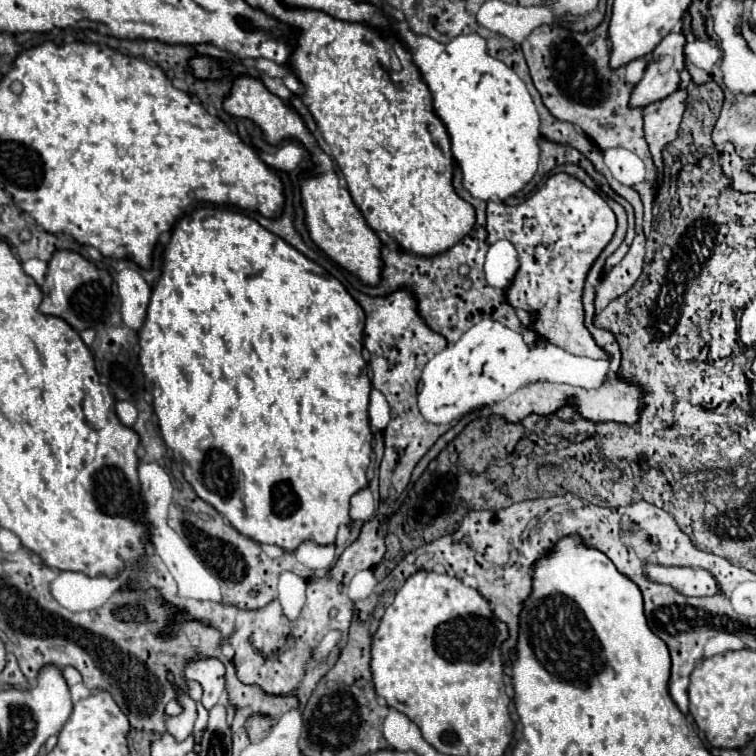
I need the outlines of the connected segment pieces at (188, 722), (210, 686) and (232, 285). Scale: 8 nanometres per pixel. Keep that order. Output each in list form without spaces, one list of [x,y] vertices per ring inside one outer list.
[[[175,685],[175,697],[181,703],[183,711],[173,717],[165,715],[165,727],[167,727],[167,733],[171,733],[175,737],[175,741],[181,743],[191,735],[193,723],[197,719],[197,703],[189,695],[185,695],[177,685]]]
[[[215,657],[191,659],[185,665],[185,677],[199,681],[203,687],[203,707],[211,709],[225,699],[225,665]]]
[[[199,207],[195,211],[191,211],[189,215],[183,215],[177,225],[173,227],[173,233],[171,233],[171,239],[165,247],[165,257],[163,257],[163,267],[161,267],[161,277],[155,281],[155,287],[153,287],[153,293],[151,293],[151,311],[147,307],[147,317],[145,317],[145,323],[143,327],[139,329],[139,361],[143,365],[143,373],[145,373],[145,389],[153,395],[153,407],[155,407],[155,413],[159,417],[159,425],[161,425],[161,435],[167,443],[167,447],[173,451],[173,457],[177,461],[177,465],[181,467],[185,479],[193,485],[195,493],[211,503],[221,515],[225,515],[229,519],[229,523],[245,537],[251,537],[259,543],[271,543],[271,545],[277,545],[285,551],[293,551],[299,543],[303,541],[315,541],[319,545],[333,545],[335,543],[335,535],[337,535],[337,529],[339,525],[349,525],[351,523],[351,517],[349,517],[349,499],[351,495],[355,495],[359,489],[367,487],[367,467],[371,463],[371,427],[369,427],[369,413],[367,413],[367,407],[369,407],[369,391],[371,391],[371,381],[367,377],[367,367],[365,367],[365,359],[363,359],[363,325],[365,325],[365,313],[363,309],[359,307],[359,303],[355,303],[355,299],[345,291],[345,287],[333,277],[329,275],[323,267],[319,267],[315,261],[307,259],[303,253],[299,253],[295,247],[291,247],[287,241],[283,241],[281,237],[269,233],[265,227],[261,227],[255,219],[243,215],[243,213],[237,213],[237,211],[221,211],[219,207]]]

